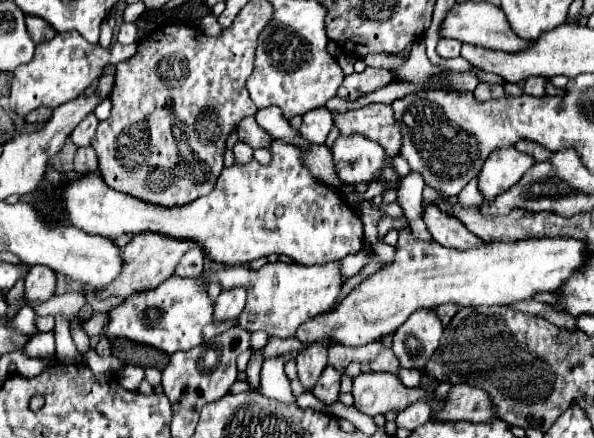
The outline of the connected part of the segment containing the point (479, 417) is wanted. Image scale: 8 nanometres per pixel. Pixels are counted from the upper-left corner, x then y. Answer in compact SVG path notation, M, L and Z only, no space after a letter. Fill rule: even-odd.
M454 384L450 390L450 408L432 416L434 420L468 420L468 422L486 422L496 418L496 406L490 400L490 394L478 386Z

